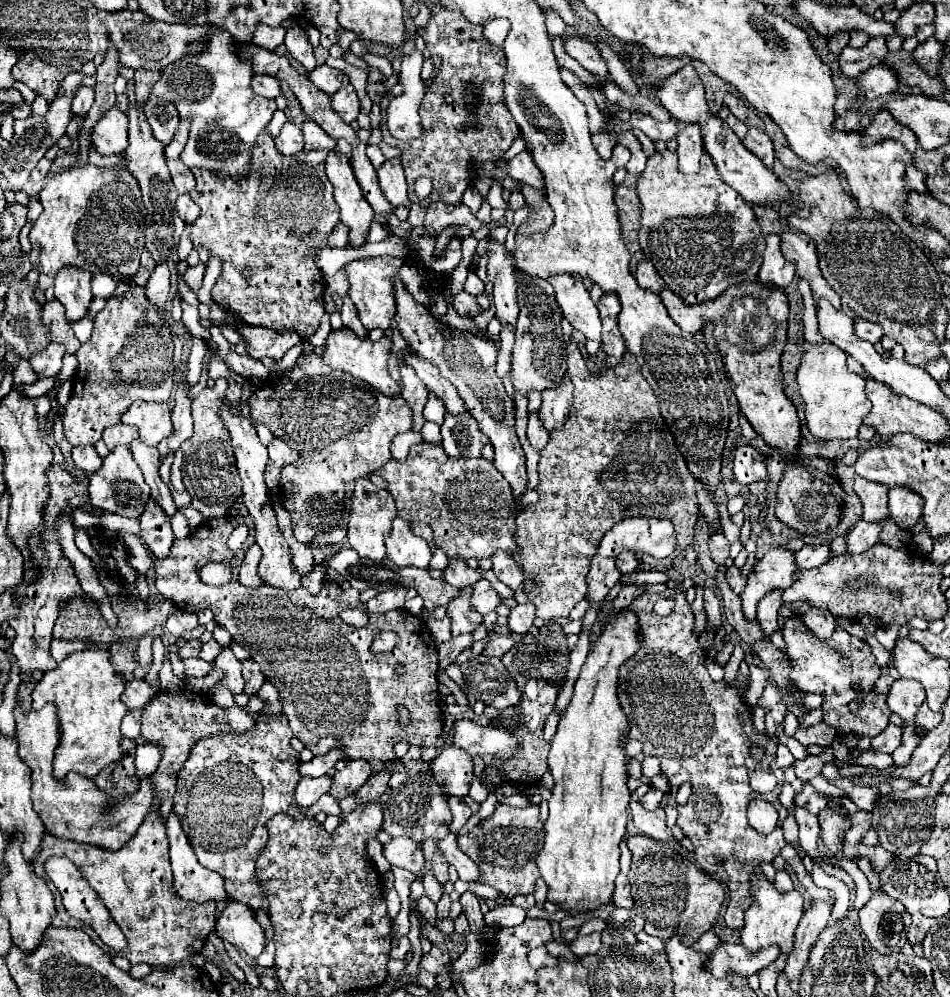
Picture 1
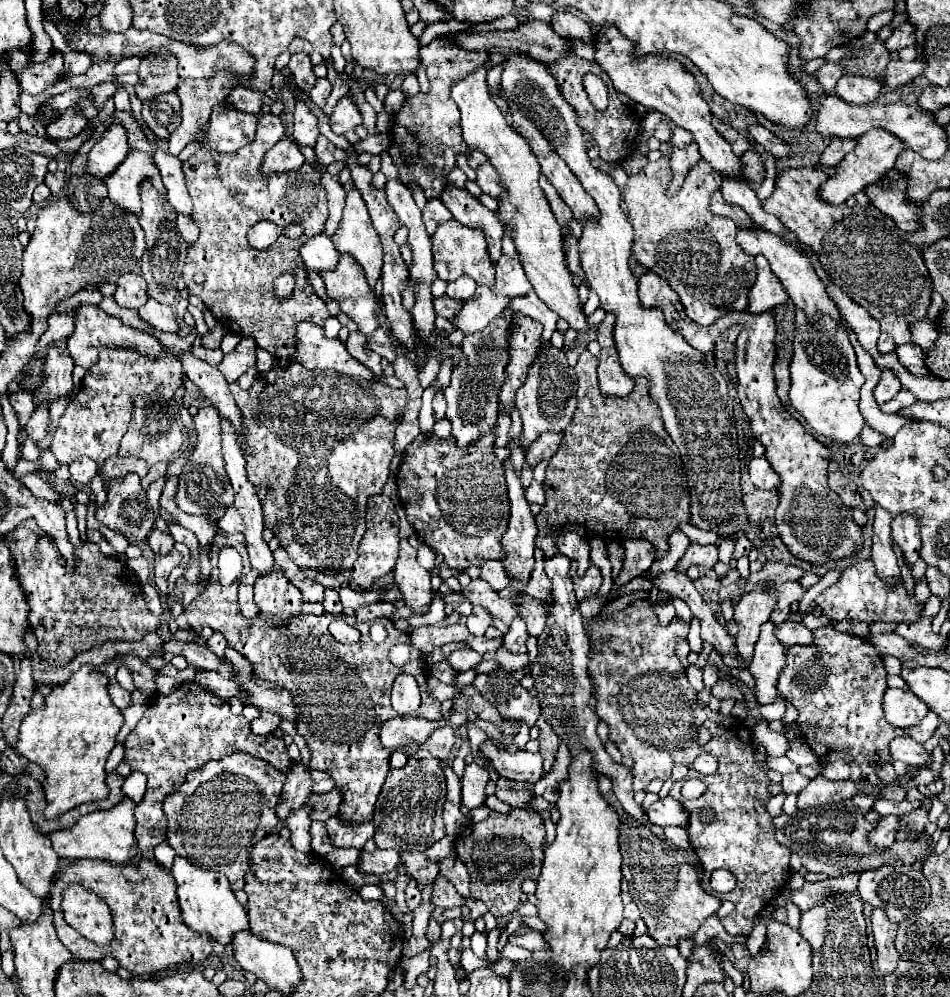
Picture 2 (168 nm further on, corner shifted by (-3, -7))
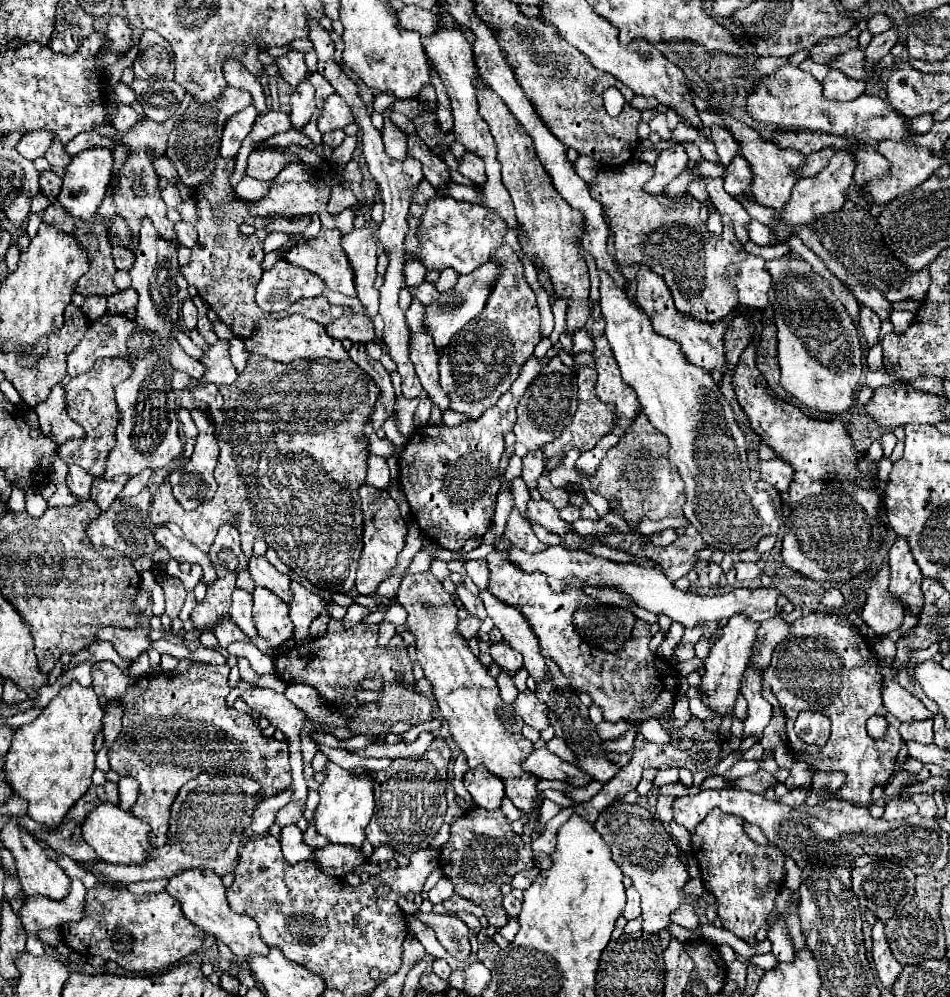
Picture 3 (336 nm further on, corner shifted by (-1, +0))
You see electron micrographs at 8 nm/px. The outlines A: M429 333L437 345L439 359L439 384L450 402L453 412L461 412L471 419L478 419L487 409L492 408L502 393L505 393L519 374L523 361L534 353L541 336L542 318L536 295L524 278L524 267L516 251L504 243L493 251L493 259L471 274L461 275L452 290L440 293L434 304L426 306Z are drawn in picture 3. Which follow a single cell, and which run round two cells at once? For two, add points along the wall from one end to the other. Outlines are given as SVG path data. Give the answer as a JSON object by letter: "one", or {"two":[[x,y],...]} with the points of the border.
{"A":{"two":[[492,260],[498,262],[502,273],[493,285],[485,306],[438,350]]}}

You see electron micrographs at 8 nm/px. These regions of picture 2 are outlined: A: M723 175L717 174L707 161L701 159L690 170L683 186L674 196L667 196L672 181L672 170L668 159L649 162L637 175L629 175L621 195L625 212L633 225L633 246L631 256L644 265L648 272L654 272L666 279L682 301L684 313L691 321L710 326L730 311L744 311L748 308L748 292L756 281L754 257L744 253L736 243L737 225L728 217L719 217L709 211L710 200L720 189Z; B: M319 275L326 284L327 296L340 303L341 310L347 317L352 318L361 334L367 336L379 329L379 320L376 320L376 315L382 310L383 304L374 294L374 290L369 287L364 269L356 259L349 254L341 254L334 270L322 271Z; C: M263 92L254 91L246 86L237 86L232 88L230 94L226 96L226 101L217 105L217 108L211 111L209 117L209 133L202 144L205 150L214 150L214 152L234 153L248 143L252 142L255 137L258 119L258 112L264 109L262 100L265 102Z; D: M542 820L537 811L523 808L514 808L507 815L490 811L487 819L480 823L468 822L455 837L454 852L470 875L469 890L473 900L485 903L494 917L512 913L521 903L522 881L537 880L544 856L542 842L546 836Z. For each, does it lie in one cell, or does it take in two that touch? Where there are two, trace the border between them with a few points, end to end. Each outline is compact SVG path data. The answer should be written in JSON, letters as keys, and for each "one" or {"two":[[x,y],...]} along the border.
{"A":"one","B":"one","C":{"two":[[225,101],[238,110],[256,115]]},"D":"one"}

